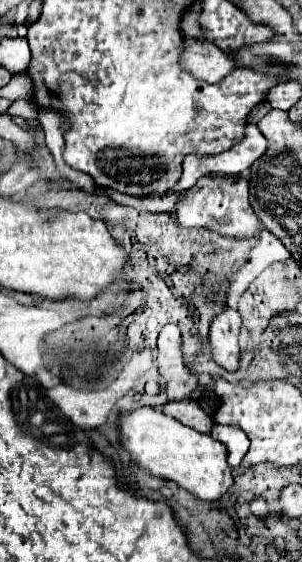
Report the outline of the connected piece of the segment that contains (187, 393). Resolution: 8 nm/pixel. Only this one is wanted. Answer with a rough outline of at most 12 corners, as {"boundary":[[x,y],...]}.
{"boundary":[[167,325],[157,341],[159,373],[173,401],[205,391],[181,355],[181,333]]}

